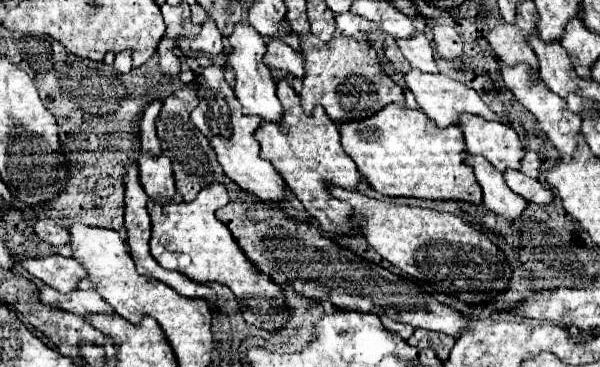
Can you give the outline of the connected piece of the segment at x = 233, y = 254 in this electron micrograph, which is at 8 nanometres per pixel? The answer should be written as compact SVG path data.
M220 182L202 188L196 200L190 204L170 202L162 206L150 200L148 202L148 212L152 218L150 252L160 266L168 270L178 270L188 278L192 278L194 282L202 282L202 284L218 282L228 286L234 292L242 316L248 324L260 326L264 322L286 320L290 306L286 304L282 288L274 280L270 280L268 274L258 272L258 268L254 268L254 264L248 258L244 258L244 252L234 242L230 230L214 216L214 212L228 202L230 202L228 192Z

